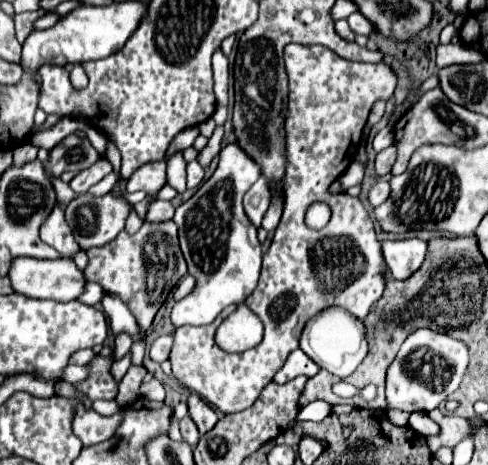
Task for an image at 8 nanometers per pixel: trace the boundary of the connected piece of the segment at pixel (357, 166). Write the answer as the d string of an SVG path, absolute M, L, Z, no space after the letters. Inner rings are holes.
M352 162L348 166L348 170L340 176L338 182L340 182L342 190L348 190L350 186L358 186L362 182L362 178L364 178L364 166L360 162Z

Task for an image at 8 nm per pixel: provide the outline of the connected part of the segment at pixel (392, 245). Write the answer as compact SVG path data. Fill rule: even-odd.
M406 238L406 240L384 240L382 242L382 256L386 266L396 280L408 278L416 272L426 254L426 242L420 238Z

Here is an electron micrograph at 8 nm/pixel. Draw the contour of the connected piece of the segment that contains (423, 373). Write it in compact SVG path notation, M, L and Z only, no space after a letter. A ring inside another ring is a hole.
M418 328L412 332L400 352L396 354L394 362L388 368L386 376L386 400L388 408L398 408L406 412L430 412L438 408L452 392L460 388L460 382L468 370L470 352L462 340L456 340L444 332L434 332L428 328Z

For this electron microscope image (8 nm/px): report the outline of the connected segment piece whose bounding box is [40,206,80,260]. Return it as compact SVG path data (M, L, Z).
M60 206L54 208L54 212L48 216L48 220L44 222L44 226L40 228L40 238L48 246L56 248L60 252L60 256L66 258L66 260L68 258L74 260L74 256L80 252L80 246L76 244L70 226L64 220L64 210Z

